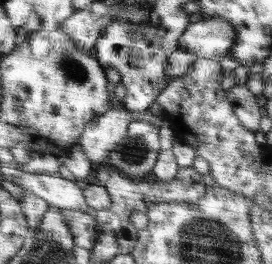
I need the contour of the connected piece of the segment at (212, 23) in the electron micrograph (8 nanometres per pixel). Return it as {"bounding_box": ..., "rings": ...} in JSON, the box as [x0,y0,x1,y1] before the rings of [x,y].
{"bounding_box":[178,16,236,61],"rings":[[[220,16],[191,23],[178,39],[180,50],[190,50],[198,58],[222,61],[236,41],[236,28]]]}

